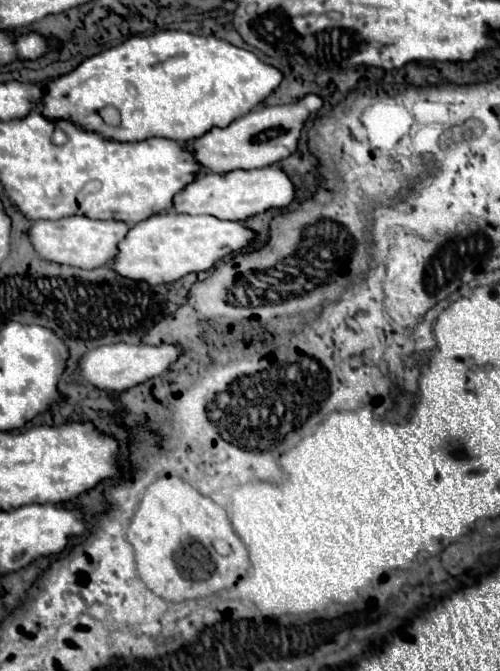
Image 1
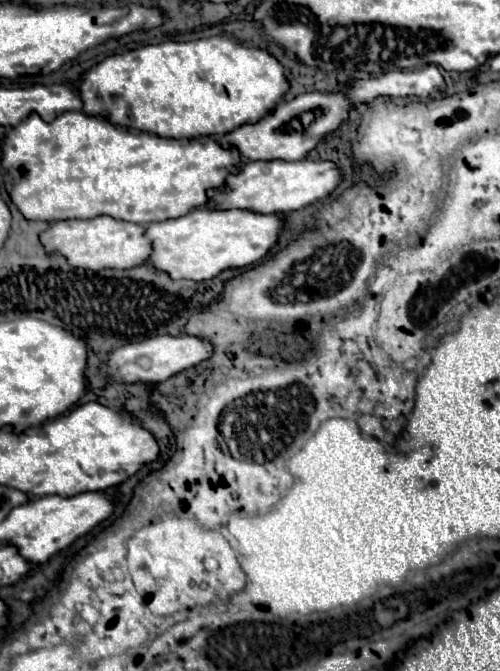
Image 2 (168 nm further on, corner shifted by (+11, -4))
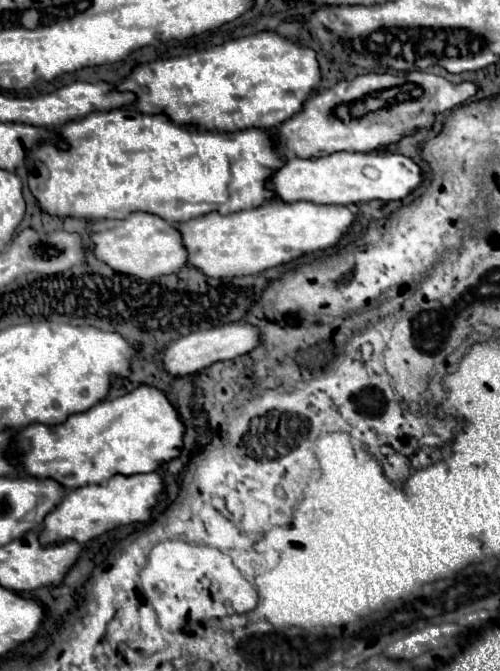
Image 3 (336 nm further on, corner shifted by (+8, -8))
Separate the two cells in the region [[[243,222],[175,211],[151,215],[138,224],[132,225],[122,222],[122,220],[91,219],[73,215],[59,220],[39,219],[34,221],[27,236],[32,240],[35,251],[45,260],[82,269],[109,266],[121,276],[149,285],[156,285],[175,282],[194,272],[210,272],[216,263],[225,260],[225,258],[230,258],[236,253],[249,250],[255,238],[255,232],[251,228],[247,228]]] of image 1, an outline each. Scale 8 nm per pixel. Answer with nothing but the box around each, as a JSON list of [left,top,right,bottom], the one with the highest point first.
[[106,211,255,285],[29,216,130,269]]

